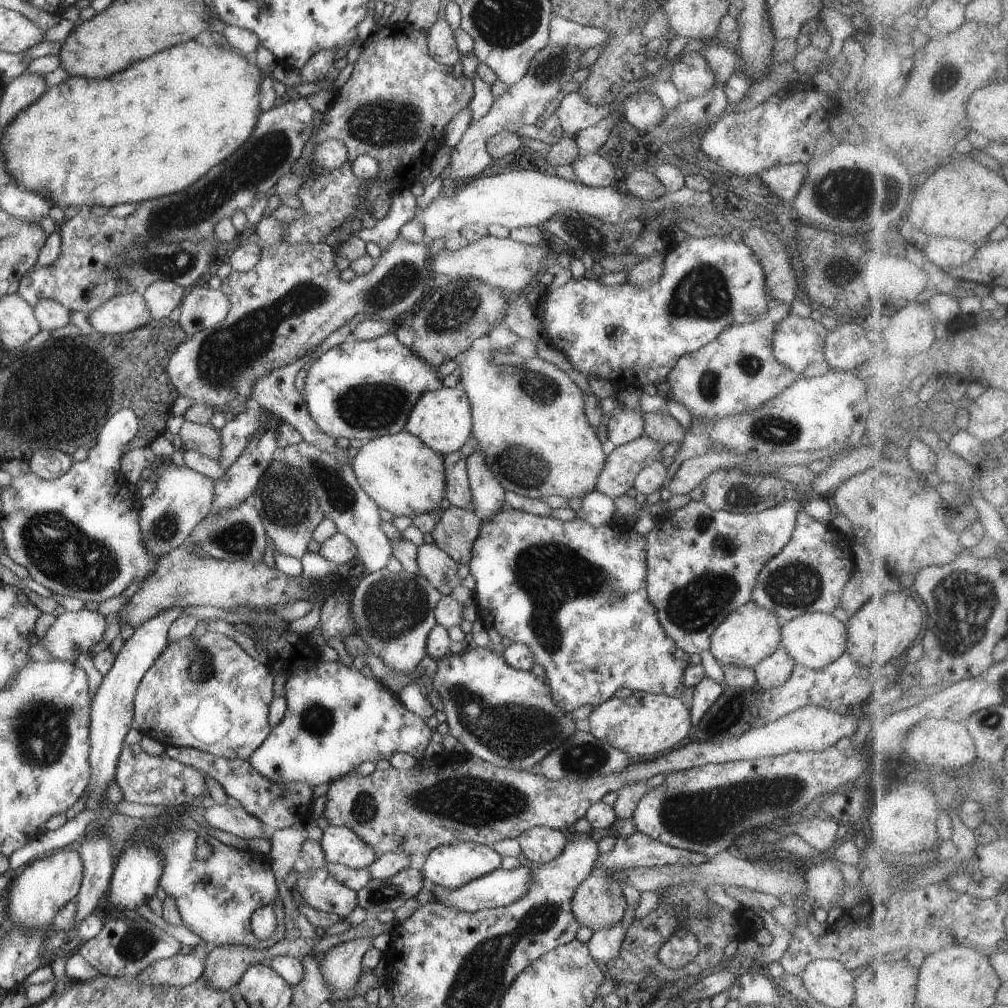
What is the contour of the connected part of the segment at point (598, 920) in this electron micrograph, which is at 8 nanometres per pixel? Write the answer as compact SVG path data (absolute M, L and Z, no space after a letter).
M593 873L588 875L577 887L571 900L571 909L580 926L587 926L593 932L612 928L624 916L627 902L621 884L610 875Z

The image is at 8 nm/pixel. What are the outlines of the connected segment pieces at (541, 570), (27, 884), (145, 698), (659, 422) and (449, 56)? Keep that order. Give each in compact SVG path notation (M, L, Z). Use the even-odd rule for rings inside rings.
M504 503L497 515L482 521L477 539L472 545L472 556L468 562L469 574L475 578L475 602L479 610L479 620L486 630L495 628L504 638L510 638L514 643L522 643L533 652L535 663L544 667L544 680L548 683L550 696L562 710L572 712L582 705L597 707L614 697L614 692L620 688L630 688L633 691L658 693L680 696L684 690L683 674L690 665L690 653L682 650L664 631L659 623L654 605L647 593L647 538L636 531L622 532L614 529L608 523L594 526L577 517L574 521L561 521L554 517L541 517L527 513Z
M76 847L58 849L50 856L34 859L20 876L12 876L14 878L7 892L7 916L14 924L25 929L50 929L59 910L80 893L83 870Z
M206 631L205 634L195 640L192 639L192 636L182 638L182 640L169 643L139 682L133 700L133 728L139 730L142 735L157 740L165 747L188 747L230 760L247 759L254 752L254 749L258 749L270 734L272 726L269 723L269 706L275 699L272 693L273 684L274 679L268 666L260 663L258 659L250 657L234 639L227 635Z
M666 410L643 413L643 419L645 435L657 440L661 446L671 442L683 442L684 428Z
M437 20L427 31L429 53L441 65L454 66L461 57L453 30L447 20Z

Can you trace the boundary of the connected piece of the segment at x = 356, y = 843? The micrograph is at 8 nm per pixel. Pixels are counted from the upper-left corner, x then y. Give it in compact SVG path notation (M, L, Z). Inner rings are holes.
M328 825L323 830L321 847L328 863L338 863L355 869L368 869L377 859L377 852L351 828Z

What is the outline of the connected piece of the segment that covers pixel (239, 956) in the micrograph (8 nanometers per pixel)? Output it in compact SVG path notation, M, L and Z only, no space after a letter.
M242 945L213 946L205 958L204 970L200 979L210 988L230 992L249 965L267 963L272 957L274 957L272 948L268 950Z

